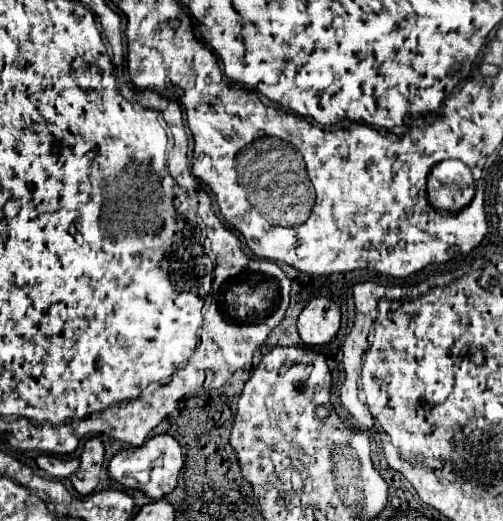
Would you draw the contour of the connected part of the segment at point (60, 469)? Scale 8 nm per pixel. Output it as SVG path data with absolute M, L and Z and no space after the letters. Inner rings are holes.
M42 454L36 458L36 462L46 474L56 476L56 478L72 476L80 466L80 462L74 458L62 458L62 456L54 456L54 454Z

